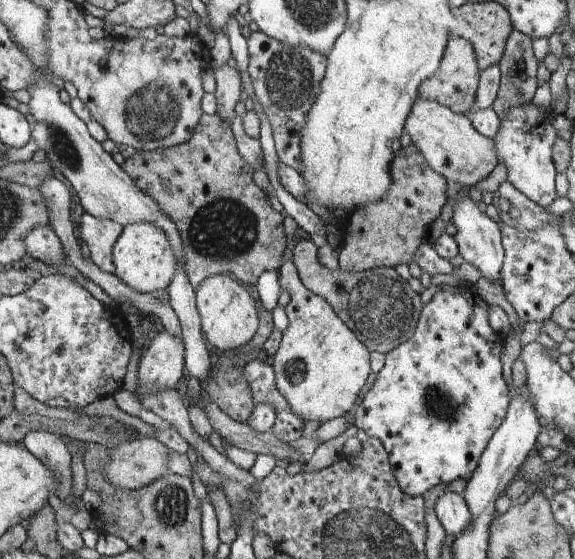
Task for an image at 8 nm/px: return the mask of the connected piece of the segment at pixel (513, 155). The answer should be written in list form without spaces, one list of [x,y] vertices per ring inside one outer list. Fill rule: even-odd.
[[[532,103],[511,107],[500,120],[499,131],[493,139],[499,164],[503,163],[507,167],[506,181],[543,208],[558,197],[555,185],[558,173],[552,160],[552,147],[558,136],[549,118],[550,114],[545,114]]]

